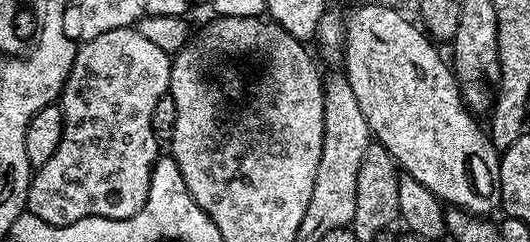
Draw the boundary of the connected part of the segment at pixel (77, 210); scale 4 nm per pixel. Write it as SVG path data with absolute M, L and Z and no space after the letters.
M139 27L119 28L118 30L106 30L106 34L98 34L98 38L85 40L76 49L74 66L64 83L64 91L60 94L58 101L60 108L64 111L64 129L62 130L62 142L58 142L58 150L46 161L43 166L35 169L32 173L32 183L28 185L27 211L31 215L42 218L50 226L70 226L82 218L97 216L98 218L110 218L111 220L125 220L138 210L144 208L146 198L150 194L150 186L154 183L154 169L157 160L161 159L161 141L157 140L152 129L154 118L154 106L158 106L161 98L169 95L170 70L172 69L173 57L166 50L153 46L147 38L142 38Z

